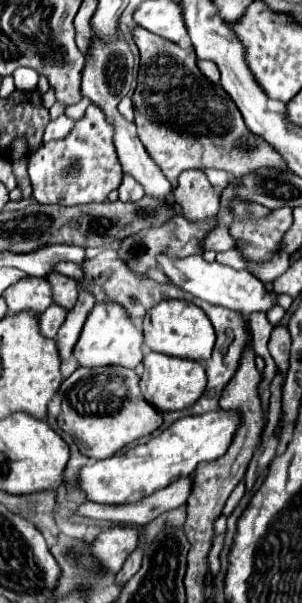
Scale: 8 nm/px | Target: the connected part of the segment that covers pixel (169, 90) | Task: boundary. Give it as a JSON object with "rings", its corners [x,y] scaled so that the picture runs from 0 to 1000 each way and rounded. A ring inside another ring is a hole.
{"rings":[[[464,43],[444,46],[444,70],[464,83],[457,143],[437,159],[444,206],[464,212],[464,232],[563,299],[570,315],[596,285],[623,279],[735,279],[768,292],[795,292],[861,275],[940,279],[940,265],[821,219],[795,182],[735,143],[702,143],[649,109],[649,93],[603,83]]]}

